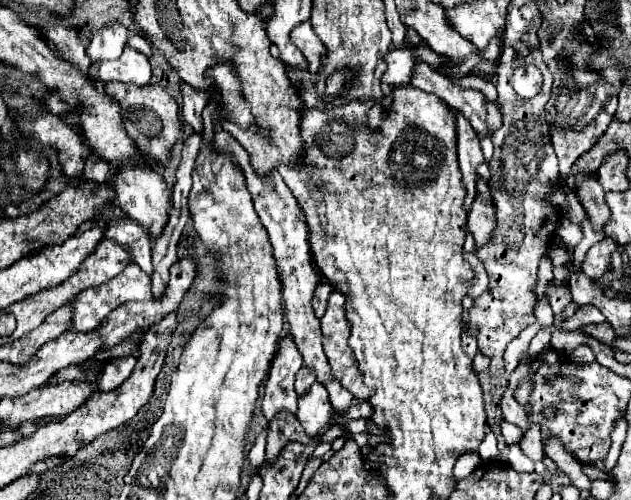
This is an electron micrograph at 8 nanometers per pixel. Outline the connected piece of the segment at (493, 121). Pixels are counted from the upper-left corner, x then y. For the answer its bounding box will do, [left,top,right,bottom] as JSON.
[485,100,502,130]

